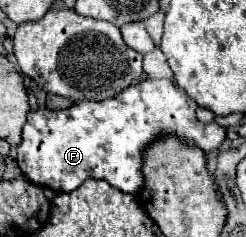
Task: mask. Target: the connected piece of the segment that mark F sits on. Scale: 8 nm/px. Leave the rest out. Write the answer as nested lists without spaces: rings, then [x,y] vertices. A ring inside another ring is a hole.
[[[142,79],[120,91],[112,99],[104,101],[80,101],[68,109],[52,111],[38,107],[28,113],[28,121],[22,129],[22,143],[18,145],[18,167],[24,177],[36,185],[48,187],[56,193],[68,193],[80,187],[84,179],[104,179],[124,193],[138,193],[144,185],[142,155],[148,145],[156,143],[160,137],[176,137],[186,147],[198,147],[204,153],[220,147],[226,137],[226,129],[218,123],[200,123],[196,119],[196,103],[182,93],[170,79]]]

